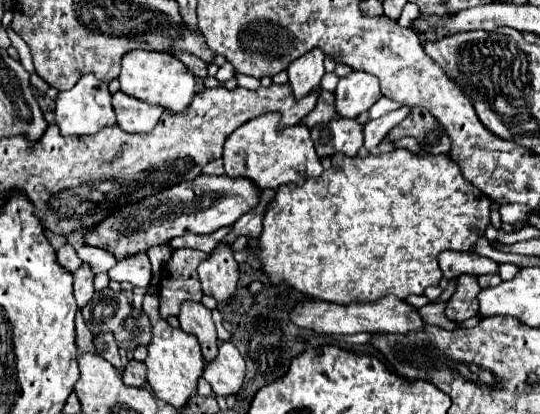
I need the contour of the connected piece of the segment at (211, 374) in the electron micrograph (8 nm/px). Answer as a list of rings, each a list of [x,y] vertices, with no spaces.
[[[218,342],[218,356],[212,362],[206,362],[204,380],[212,386],[216,396],[236,394],[242,388],[244,380],[244,358],[232,342]]]

